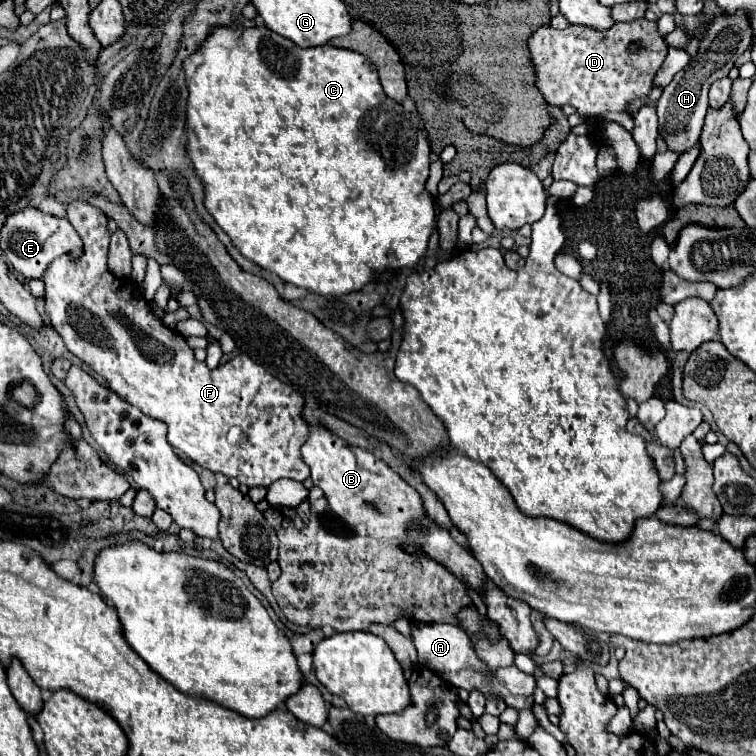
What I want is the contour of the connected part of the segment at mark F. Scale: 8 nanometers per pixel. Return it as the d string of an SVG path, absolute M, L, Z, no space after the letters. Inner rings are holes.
M81 199L67 203L65 213L83 241L83 253L77 261L73 261L69 255L57 257L41 281L45 283L47 321L63 337L67 349L97 371L127 403L139 407L139 411L145 415L167 423L171 447L179 449L201 467L235 477L247 487L269 487L281 477L305 481L307 465L301 461L299 453L299 447L307 439L307 423L301 419L301 409L305 407L301 393L275 379L245 353L239 353L229 363L213 371L205 363L197 361L185 337L177 331L173 333L151 313L151 307L141 297L139 287L131 279L119 279L109 273L107 247L111 231L107 227L105 213Z

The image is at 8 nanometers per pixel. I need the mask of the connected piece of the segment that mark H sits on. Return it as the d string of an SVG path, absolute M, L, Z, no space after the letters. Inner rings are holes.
M723 13L721 17L711 21L709 31L703 35L699 53L693 57L693 61L683 71L679 71L673 77L673 81L663 89L663 95L659 97L659 101L655 105L661 135L671 151L683 155L695 147L695 143L699 141L699 135L701 135L707 107L709 107L709 103L707 103L709 87L715 81L727 77L729 69L735 65L735 59L745 49L751 47L751 39L753 39L753 33L751 33L749 21L741 13L735 13L735 15ZM683 129L687 129L687 131L683 131Z

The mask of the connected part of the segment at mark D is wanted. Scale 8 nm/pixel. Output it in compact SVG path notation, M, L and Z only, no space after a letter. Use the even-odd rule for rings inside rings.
M637 19L637 21L627 21L627 23L615 23L607 31L595 31L593 27L583 27L583 25L569 25L567 29L551 29L551 27L539 27L527 41L529 53L531 53L531 65L535 69L535 85L543 99L547 103L569 103L571 107L577 109L577 113L589 123L591 135L601 139L601 115L607 111L629 111L629 103L639 99L639 97L649 97L653 89L653 79L663 65L667 57L667 43L659 35L657 23L649 19ZM647 39L647 49L643 49L637 55L627 53L627 45L631 41L641 41Z

